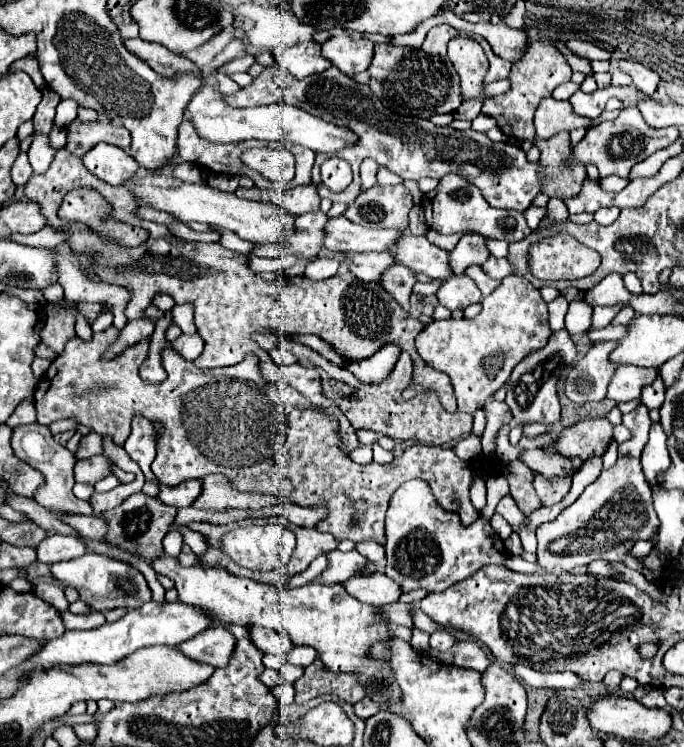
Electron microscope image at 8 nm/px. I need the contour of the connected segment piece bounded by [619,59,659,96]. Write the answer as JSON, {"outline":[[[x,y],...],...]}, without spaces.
{"outline":[[[631,59],[621,60],[619,68],[623,68],[633,79],[635,86],[647,96],[653,96],[659,84],[659,74],[653,72],[651,68],[645,68],[643,64]]]}

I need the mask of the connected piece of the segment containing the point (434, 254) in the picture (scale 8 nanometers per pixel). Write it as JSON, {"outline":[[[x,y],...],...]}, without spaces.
{"outline":[[[399,236],[387,250],[395,262],[411,268],[413,272],[423,272],[429,278],[447,280],[447,276],[453,274],[447,264],[449,252],[433,246],[425,236]]]}

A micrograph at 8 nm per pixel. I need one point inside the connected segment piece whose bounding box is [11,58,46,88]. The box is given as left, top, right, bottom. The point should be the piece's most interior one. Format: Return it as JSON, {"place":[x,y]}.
{"place":[29,65]}

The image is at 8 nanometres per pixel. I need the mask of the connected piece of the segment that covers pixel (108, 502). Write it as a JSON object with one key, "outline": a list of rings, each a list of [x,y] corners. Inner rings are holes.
{"outline":[[[139,474],[131,484],[119,484],[117,488],[113,488],[113,490],[109,490],[109,492],[105,492],[105,494],[95,492],[95,494],[91,496],[93,512],[95,512],[95,514],[103,514],[103,512],[119,506],[121,502],[125,502],[131,494],[141,492],[141,488],[143,488],[143,474]]]}

